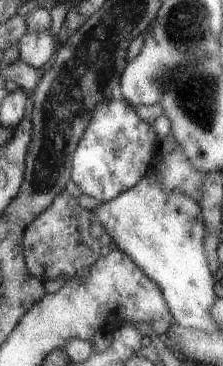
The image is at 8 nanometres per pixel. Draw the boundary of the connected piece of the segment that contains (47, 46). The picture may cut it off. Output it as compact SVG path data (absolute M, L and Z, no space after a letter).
M33 31L26 33L16 44L19 60L36 69L44 68L56 50L57 40L54 41L47 31Z

